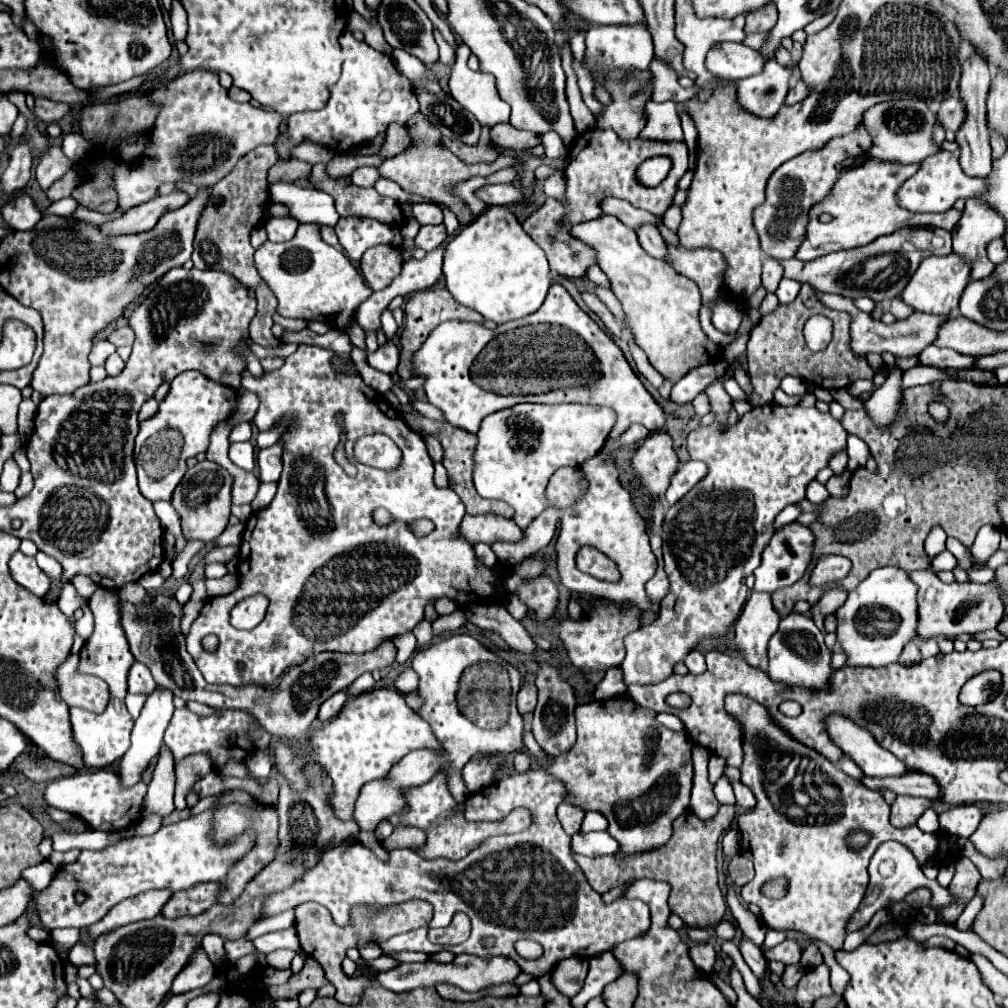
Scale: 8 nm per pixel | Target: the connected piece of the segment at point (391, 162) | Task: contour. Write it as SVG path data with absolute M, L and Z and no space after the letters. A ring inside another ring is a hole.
M415 113L415 117L411 117L411 121L407 121L407 133L411 133L411 145L407 149L403 149L403 153L397 153L395 157L389 157L387 161L383 161L377 167L377 171L381 173L381 177L387 177L387 179L399 183L407 193L421 195L425 199L447 205L457 215L461 225L471 223L473 213L461 201L461 197L455 195L457 183L463 183L463 181L477 177L477 175L487 177L499 169L513 167L515 157L509 157L509 155L499 155L495 163L487 163L487 165L463 165L463 161L459 161L459 157L455 157L449 149L443 149L443 145L439 145L439 141L443 141L443 135L421 113Z

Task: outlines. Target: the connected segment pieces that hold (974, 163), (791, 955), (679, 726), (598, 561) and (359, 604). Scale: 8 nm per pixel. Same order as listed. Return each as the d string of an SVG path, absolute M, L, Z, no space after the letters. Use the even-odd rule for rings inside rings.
M967 49L967 55L963 57L961 67L963 67L963 75L961 75L959 89L961 89L961 99L965 103L965 109L967 109L967 119L957 133L957 143L961 147L959 163L961 163L963 171L971 177L989 177L989 173L991 173L991 147L989 147L986 111L989 83L991 83L989 65L987 65L987 61L983 61L983 57L979 57L979 53L975 53L975 49Z
M787 939L775 947L763 947L763 955L767 959L775 959L775 961L783 961L785 965L791 965L791 963L799 963L801 959L801 947L795 939Z
M660 713L657 715L656 719L665 725L667 728L677 731L686 733L685 728L681 720L674 714L670 713Z
M591 547L579 549L577 569L601 581L609 581L609 583L619 581L619 569L615 561L611 561L605 553L599 553L599 549L591 549Z
M299 343L297 351L285 359L283 367L265 373L263 379L251 377L249 371L243 373L241 387L257 394L261 401L252 421L257 429L269 431L281 419L289 419L289 425L281 435L283 473L277 495L269 507L253 513L245 525L239 551L239 589L223 597L207 599L201 615L195 619L187 635L187 651L207 683L233 687L269 685L283 671L307 661L307 657L311 655L323 651L367 653L371 649L377 649L379 643L383 643L385 639L393 639L397 635L413 631L415 625L423 621L429 601L447 597L455 601L459 609L467 609L469 605L485 603L485 599L491 599L495 603L501 599L503 593L507 593L505 577L509 575L509 567L503 567L499 561L493 567L483 565L477 559L473 545L465 537L459 537L463 503L451 489L435 487L433 461L427 453L423 437L411 431L403 421L403 415L395 411L381 393L367 387L361 375L347 375L335 365L335 359L339 359L343 365L353 365L347 355L331 353L331 349L323 349L319 345ZM339 413L343 415L343 427L347 431L345 451L351 463L355 463L353 443L361 435L385 433L403 451L401 467L389 473L355 463L357 475L349 477L343 467L333 459L341 433L341 425L335 419L335 415ZM379 507L385 507L391 513L393 521L389 525L377 525L373 521L373 511ZM421 517L433 521L435 525L435 529L425 537L417 537L409 529L409 525ZM257 593L269 599L265 619L251 631L233 629L229 623L229 611L245 597ZM211 633L219 637L219 647L215 651L205 651L201 641Z

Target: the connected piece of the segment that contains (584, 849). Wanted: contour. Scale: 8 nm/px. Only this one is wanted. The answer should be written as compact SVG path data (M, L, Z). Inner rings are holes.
M605 831L601 833L577 833L573 835L571 841L573 851L581 853L581 855L593 855L593 857L603 857L607 853L615 853L619 851L619 843Z

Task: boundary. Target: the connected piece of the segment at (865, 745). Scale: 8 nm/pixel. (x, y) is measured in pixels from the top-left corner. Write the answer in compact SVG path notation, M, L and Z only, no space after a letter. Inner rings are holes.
M827 717L831 739L849 755L867 777L895 777L909 775L913 769L905 767L893 753L879 747L869 731L857 727L847 717Z

